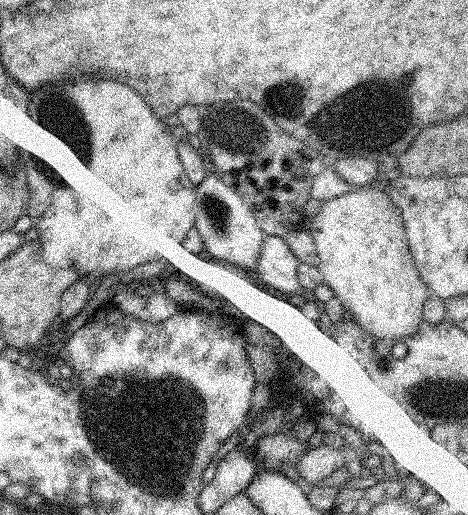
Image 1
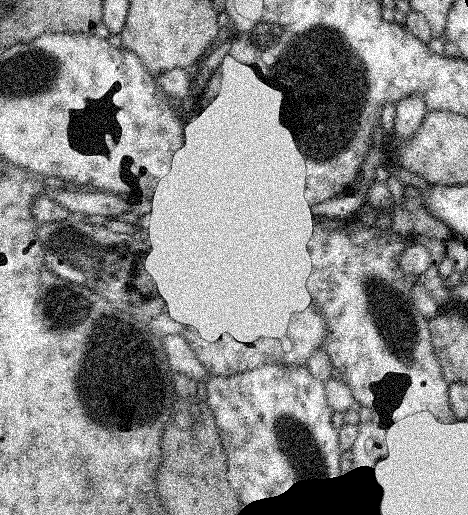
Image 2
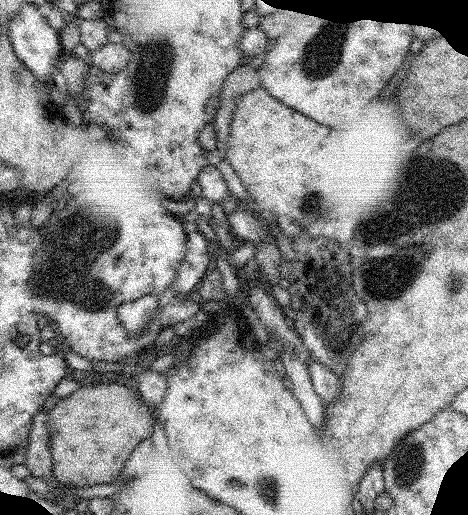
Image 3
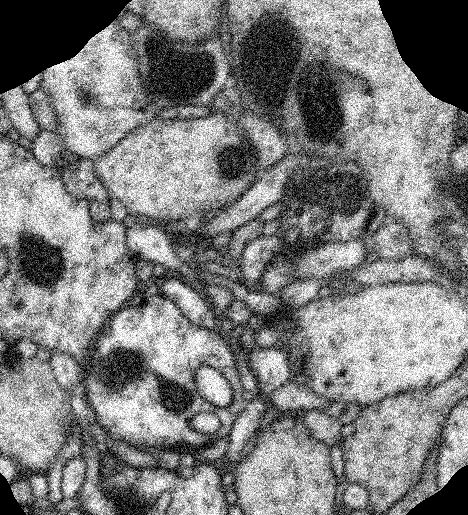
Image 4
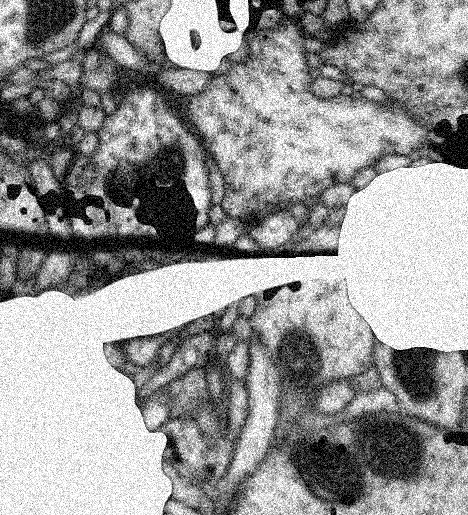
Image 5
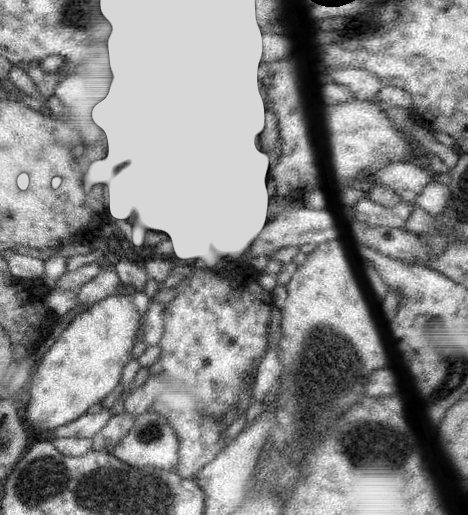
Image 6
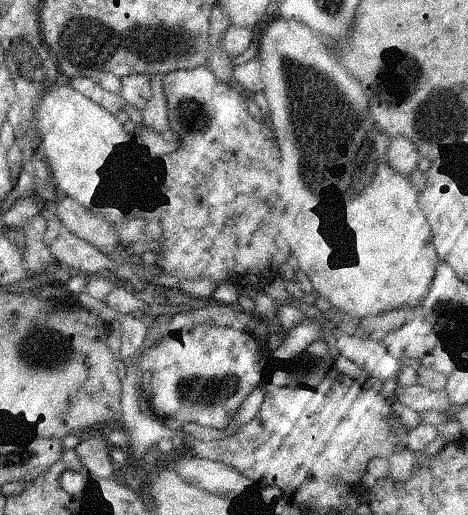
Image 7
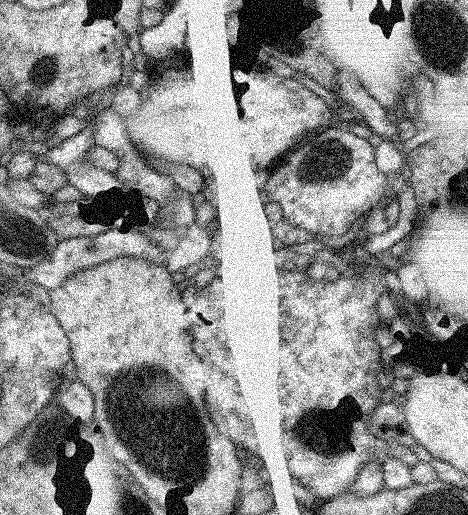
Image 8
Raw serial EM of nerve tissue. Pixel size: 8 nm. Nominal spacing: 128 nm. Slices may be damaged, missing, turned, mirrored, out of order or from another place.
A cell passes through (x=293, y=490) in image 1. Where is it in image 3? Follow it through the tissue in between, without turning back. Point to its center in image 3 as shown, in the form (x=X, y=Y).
(x=37, y=46)

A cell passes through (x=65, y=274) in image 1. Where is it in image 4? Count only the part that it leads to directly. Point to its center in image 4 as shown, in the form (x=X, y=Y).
(x=289, y=488)

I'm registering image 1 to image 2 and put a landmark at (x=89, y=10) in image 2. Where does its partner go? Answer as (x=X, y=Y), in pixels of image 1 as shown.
(x=10, y=216)

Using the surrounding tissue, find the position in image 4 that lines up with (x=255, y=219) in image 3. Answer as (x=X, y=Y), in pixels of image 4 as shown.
(x=198, y=223)

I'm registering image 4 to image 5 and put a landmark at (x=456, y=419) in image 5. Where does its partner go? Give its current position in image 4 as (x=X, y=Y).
(x=215, y=7)

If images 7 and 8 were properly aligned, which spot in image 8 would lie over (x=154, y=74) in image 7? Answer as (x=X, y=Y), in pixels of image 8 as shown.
(x=369, y=481)

